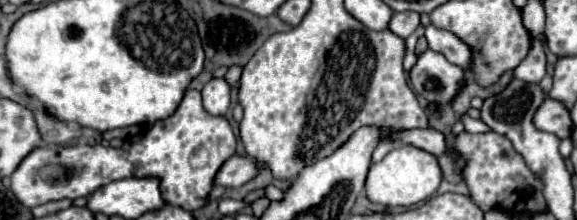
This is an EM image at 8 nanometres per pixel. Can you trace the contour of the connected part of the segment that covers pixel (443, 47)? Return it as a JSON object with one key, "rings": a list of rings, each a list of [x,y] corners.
{"rings":[[[432,25],[426,27],[424,37],[428,41],[428,49],[434,49],[436,53],[442,53],[450,63],[462,67],[468,73],[470,49],[468,49],[466,43],[462,43],[450,31],[444,31],[444,29],[438,29],[438,27],[432,27]]]}

